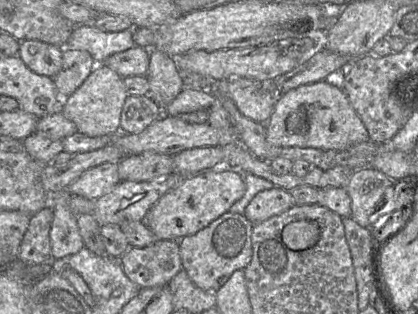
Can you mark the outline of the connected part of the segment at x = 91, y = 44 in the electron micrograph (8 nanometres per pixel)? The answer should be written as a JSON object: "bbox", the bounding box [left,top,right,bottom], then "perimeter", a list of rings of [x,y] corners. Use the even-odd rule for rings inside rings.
{"bbox":[65,24,134,64],"perimeter":[[[82,24],[75,27],[65,49],[85,50],[97,64],[104,64],[109,56],[134,46],[133,28],[119,32],[104,32],[92,24]]]}

